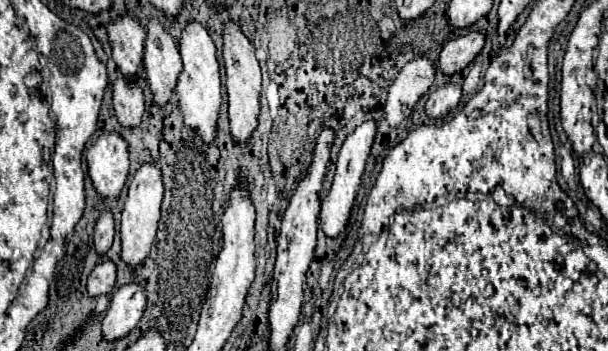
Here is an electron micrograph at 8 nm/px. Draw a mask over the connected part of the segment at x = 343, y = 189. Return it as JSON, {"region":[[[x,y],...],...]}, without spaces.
{"region":[[[366,121],[360,127],[356,127],[356,131],[352,135],[348,135],[346,141],[342,143],[342,149],[340,149],[338,161],[336,161],[336,173],[334,173],[332,189],[330,189],[328,197],[322,201],[322,207],[320,207],[320,227],[322,227],[322,231],[328,239],[336,239],[346,229],[346,223],[350,219],[350,211],[352,211],[354,201],[356,201],[356,193],[360,189],[364,165],[366,165],[374,135],[376,135],[376,123]]]}

